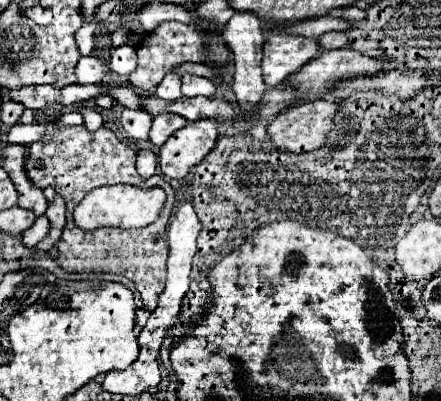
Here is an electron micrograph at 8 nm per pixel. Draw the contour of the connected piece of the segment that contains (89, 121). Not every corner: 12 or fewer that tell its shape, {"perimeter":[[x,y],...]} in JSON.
{"perimeter":[[80,104],[84,126],[90,132],[104,124],[100,110]]}

